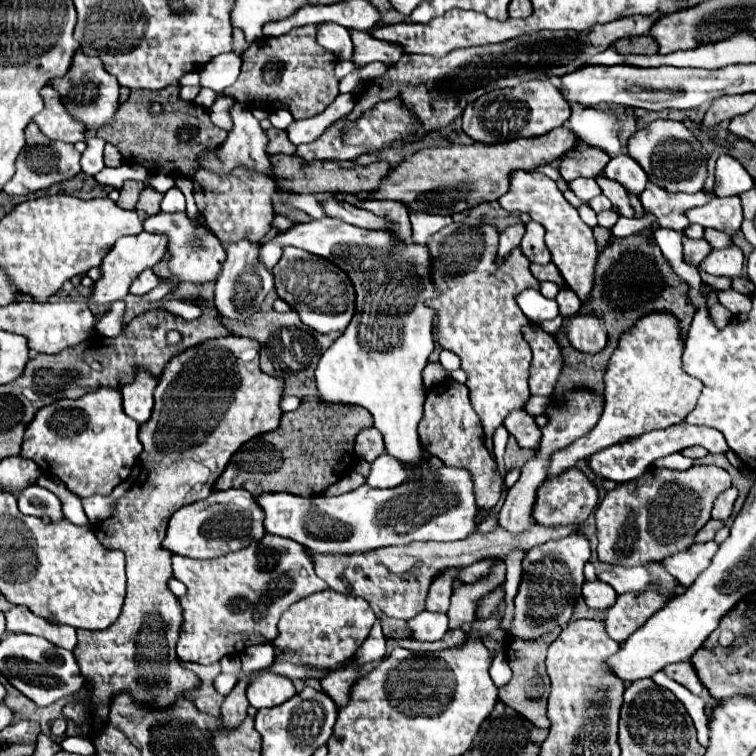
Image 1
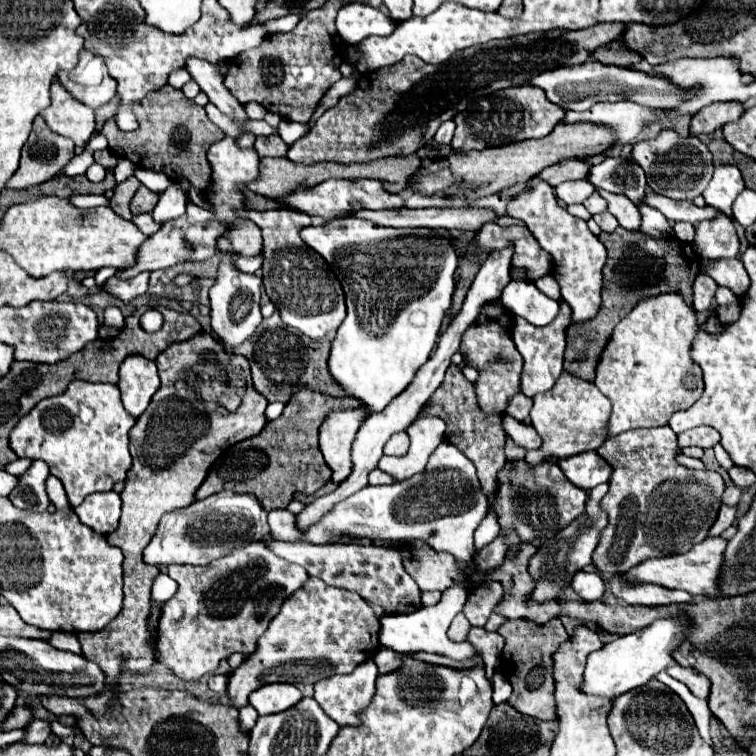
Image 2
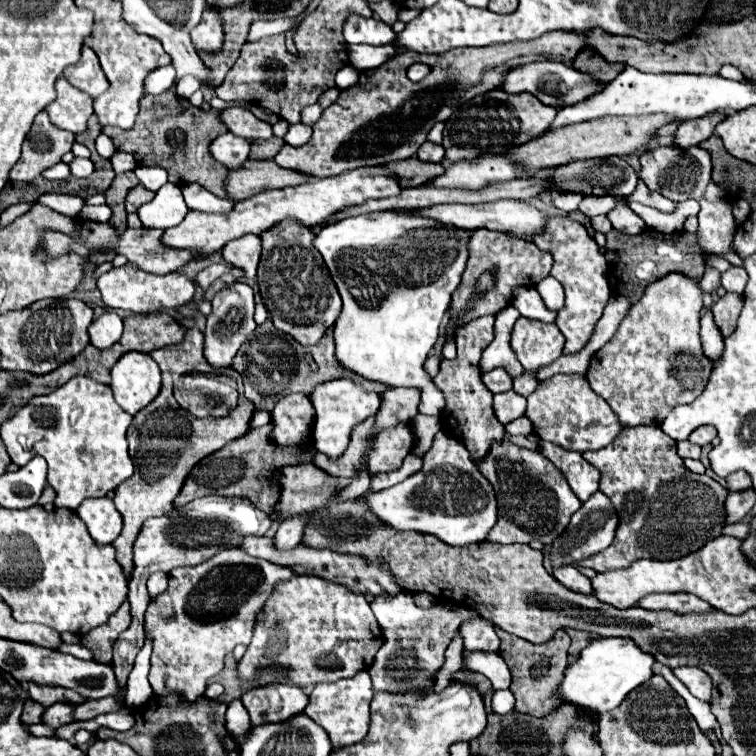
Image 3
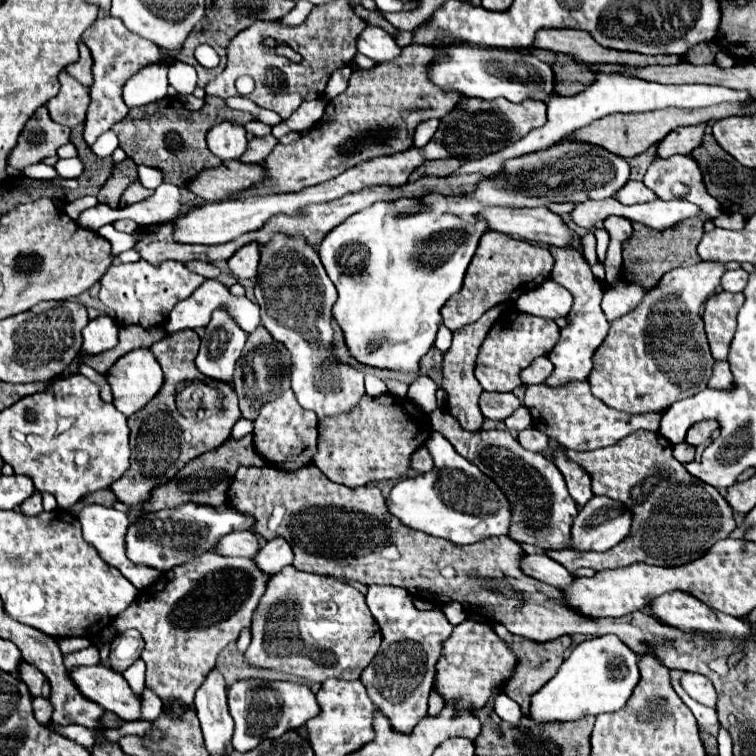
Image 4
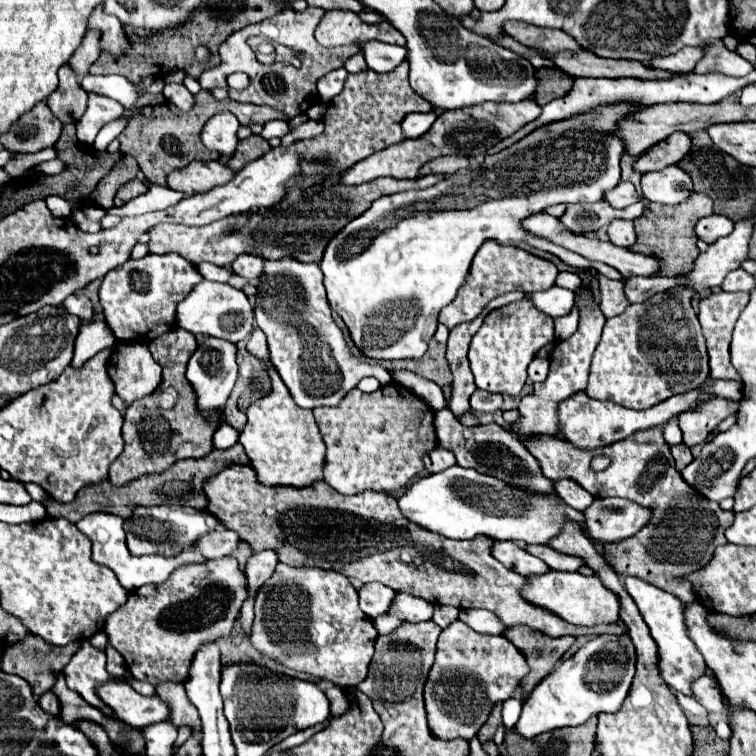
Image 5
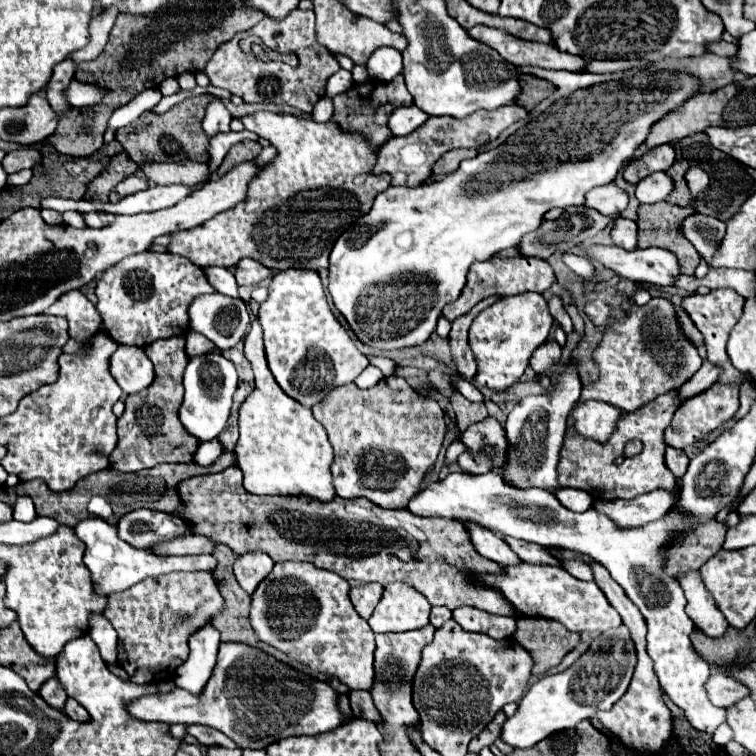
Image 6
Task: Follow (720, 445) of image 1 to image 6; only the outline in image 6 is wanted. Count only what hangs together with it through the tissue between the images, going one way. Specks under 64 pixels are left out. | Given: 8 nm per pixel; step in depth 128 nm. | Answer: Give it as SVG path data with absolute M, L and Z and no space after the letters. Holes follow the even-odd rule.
M700 396L686 400L674 414L670 426L664 432L664 444L672 448L686 448L688 444L698 442L720 424L730 420L736 410L738 402L730 402L728 406L704 406L706 402ZM564 488L556 492L556 498L560 500L562 506L566 506L572 512L584 512L592 506L592 496L584 490L576 490L576 488Z

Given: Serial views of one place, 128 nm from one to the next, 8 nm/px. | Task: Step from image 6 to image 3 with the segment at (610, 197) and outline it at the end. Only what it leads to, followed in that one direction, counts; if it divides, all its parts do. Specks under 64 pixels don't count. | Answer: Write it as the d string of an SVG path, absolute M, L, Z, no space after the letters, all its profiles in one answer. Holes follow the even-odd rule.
M638 180L636 184L636 192L632 192L632 196L626 196L626 200L634 200L634 202L640 202L640 204L646 204L646 206L652 206L652 208L658 208L662 212L672 212L674 210L674 202L660 196L660 192L654 192L654 190L648 190L644 182Z

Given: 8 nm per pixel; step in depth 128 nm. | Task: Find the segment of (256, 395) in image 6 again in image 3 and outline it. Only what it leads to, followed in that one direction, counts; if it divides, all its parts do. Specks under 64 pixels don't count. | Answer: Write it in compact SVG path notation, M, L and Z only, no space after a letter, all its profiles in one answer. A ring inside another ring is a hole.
M288 394L276 402L272 416L270 440L278 446L312 448L312 422L314 408L306 394Z

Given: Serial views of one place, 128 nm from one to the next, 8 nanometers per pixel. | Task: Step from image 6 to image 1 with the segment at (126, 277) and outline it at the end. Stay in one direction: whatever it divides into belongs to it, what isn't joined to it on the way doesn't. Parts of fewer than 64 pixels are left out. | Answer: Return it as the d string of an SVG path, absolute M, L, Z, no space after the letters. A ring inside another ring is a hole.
M146 268L136 280L134 280L134 284L130 286L130 294L138 294L138 296L142 296L142 294L146 294L146 292L150 292L154 286L158 286L160 284L160 278L150 270L150 268Z

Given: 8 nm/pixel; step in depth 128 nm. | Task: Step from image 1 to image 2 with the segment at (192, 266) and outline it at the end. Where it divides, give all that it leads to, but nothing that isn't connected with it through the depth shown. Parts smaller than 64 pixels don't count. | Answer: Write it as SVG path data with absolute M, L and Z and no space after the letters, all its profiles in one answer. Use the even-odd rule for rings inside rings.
M140 214L140 216L134 216L132 218L132 222L140 228L140 232L142 234L146 234L146 236L150 236L152 232L156 232L158 230L158 224L152 220L152 216L150 214Z

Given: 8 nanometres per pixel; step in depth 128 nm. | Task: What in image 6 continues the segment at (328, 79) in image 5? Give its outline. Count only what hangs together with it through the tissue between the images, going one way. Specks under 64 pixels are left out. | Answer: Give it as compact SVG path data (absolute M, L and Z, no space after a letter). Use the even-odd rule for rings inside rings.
M338 70L326 84L326 96L338 96L340 92L346 92L354 86L354 80L352 80L352 74L348 70Z

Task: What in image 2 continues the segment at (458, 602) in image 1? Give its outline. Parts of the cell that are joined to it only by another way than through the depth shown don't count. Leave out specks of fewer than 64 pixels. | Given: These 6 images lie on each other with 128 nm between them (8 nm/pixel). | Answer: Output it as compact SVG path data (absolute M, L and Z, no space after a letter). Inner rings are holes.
M458 614L448 628L448 638L452 642L464 642L468 638L468 630L470 630L468 620L464 620L464 614Z

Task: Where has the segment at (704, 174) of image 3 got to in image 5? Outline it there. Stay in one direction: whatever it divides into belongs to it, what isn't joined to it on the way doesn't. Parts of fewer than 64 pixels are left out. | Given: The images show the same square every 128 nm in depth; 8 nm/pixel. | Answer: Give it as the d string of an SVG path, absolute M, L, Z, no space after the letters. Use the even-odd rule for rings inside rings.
M668 166L642 176L642 194L650 202L678 204L684 202L692 192L694 188L690 176L678 166Z

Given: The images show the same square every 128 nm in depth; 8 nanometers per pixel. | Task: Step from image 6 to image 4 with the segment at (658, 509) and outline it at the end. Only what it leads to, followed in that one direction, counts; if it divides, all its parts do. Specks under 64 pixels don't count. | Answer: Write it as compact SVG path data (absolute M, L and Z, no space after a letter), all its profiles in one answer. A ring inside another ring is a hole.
M594 496L574 520L572 548L606 552L630 534L630 526L632 514L618 500Z

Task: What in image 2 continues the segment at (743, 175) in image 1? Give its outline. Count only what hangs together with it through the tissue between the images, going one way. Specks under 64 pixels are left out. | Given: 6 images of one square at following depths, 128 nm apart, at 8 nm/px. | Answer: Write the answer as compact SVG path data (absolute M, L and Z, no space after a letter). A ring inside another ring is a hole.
M718 166L702 196L708 206L718 208L724 214L730 214L732 202L742 190L744 190L744 180L740 176L740 170L736 166Z

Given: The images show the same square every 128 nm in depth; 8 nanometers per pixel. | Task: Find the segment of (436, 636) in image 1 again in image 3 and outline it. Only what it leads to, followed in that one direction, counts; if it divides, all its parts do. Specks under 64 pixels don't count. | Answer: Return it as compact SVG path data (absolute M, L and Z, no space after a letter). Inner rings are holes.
M440 430L434 436L432 448L424 454L424 466L420 472L408 476L406 480L402 480L400 484L392 486L392 488L386 488L386 490L380 490L374 494L366 494L366 500L368 500L370 510L378 518L382 518L386 524L390 524L392 528L434 534L450 546L468 546L468 544L486 540L488 532L492 530L492 526L498 520L498 504L496 504L496 496L494 496L492 486L480 474L476 464L470 462L470 454L464 448L464 444L460 444L460 440L446 434L444 430ZM472 654L464 660L470 670L482 672L496 690L504 690L510 686L510 670L506 662L498 654Z

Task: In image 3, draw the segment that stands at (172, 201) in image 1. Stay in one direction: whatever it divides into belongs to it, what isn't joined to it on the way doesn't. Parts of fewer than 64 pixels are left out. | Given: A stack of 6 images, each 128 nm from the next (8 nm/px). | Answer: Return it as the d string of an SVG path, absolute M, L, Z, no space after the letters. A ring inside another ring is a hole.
M166 182L154 196L152 202L136 210L144 228L172 228L184 220L188 212L180 186Z

